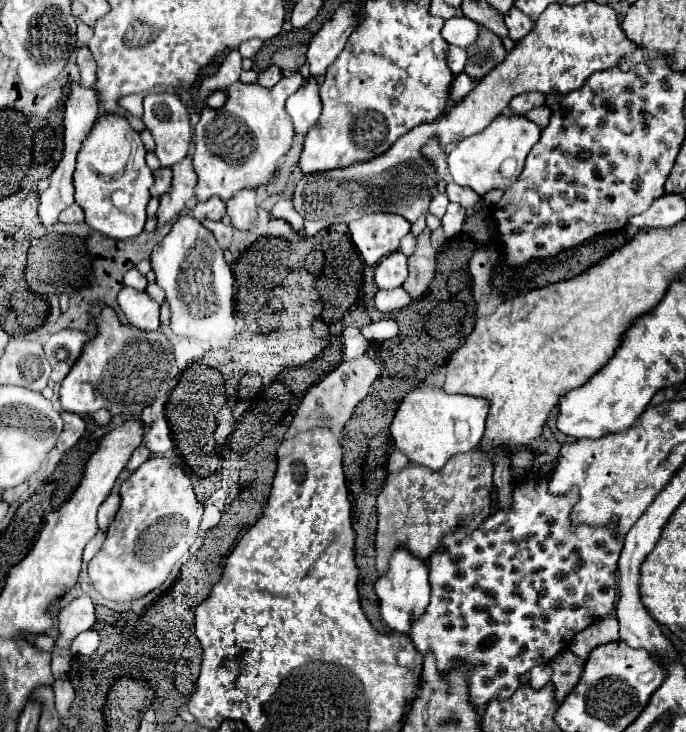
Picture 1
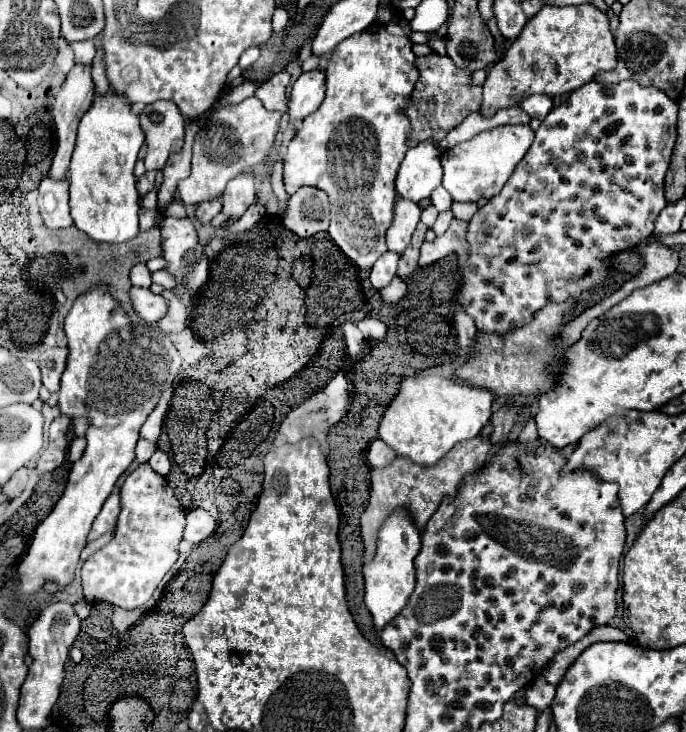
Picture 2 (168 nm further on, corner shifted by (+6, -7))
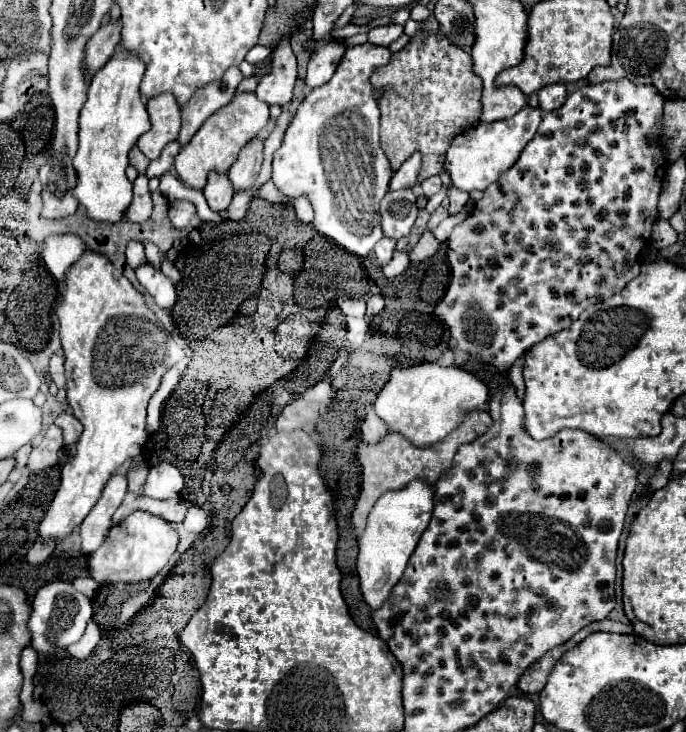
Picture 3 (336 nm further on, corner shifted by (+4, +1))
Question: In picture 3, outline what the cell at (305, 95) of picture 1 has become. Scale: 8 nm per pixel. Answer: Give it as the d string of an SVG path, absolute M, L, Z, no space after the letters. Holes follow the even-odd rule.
M337 39L337 41L329 41L327 45L317 47L317 49L311 53L311 59L309 59L305 83L307 83L311 89L315 89L315 87L327 83L327 81L333 77L333 73L335 73L337 65L339 65L341 57L345 55L345 51L347 51L347 47L345 47L345 43L339 41L339 39Z

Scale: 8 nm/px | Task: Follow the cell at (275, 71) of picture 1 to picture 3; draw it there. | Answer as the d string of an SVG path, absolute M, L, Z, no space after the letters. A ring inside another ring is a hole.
M283 37L273 51L271 73L263 75L255 95L269 105L285 105L291 101L297 81L297 61L289 45L289 37Z

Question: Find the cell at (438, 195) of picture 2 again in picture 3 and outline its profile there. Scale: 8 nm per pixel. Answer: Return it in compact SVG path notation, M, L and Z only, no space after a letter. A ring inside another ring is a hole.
M435 175L435 177L429 177L429 179L425 179L425 181L421 183L421 191L423 191L425 197L435 195L439 189L441 189L441 179L439 179L437 175Z

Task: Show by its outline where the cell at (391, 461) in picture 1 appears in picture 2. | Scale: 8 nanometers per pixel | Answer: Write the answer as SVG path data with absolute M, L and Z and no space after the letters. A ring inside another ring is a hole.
M375 439L373 441L375 445L369 447L369 453L367 453L367 459L373 467L387 467L389 463L393 463L393 459L397 457L395 451L391 451L391 447L387 447L381 439Z

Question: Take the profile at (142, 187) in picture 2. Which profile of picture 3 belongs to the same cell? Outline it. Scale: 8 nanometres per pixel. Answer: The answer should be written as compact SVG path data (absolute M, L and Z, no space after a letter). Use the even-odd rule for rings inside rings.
M173 141L173 143L167 143L165 145L165 149L161 151L161 155L159 155L159 159L155 159L155 161L151 161L149 163L149 167L147 167L147 177L151 179L151 177L161 177L163 173L167 173L169 169L171 169L171 165L173 165L173 159L175 159L175 155L181 151L181 143L179 141Z

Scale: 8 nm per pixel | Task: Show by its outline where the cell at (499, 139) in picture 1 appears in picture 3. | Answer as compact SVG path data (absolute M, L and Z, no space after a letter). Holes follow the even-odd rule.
M523 107L519 113L505 121L493 121L493 123L479 123L477 127L457 135L453 145L447 151L445 169L451 175L451 181L461 191L471 193L473 189L485 191L497 177L507 171L521 155L525 145L533 139L537 133L537 127L541 123L541 109L539 107Z

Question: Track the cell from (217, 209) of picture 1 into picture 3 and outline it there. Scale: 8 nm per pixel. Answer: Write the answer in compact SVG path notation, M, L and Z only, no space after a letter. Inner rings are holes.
M211 171L211 173L209 173L209 181L207 181L203 193L205 193L205 197L207 197L207 205L209 205L213 211L223 211L223 209L229 207L235 189L233 189L227 173Z

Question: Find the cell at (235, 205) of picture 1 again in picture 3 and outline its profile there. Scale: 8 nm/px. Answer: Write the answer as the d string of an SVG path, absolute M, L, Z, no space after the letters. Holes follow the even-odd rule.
M255 137L241 149L237 161L227 171L235 191L249 189L255 183L255 177L261 169L261 161L263 161L263 139Z

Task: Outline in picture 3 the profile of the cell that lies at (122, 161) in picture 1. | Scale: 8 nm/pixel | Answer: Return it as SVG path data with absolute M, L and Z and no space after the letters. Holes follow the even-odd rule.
M119 45L113 57L93 73L89 83L89 95L79 115L79 151L73 159L79 183L73 193L95 221L123 221L133 197L131 183L125 177L129 165L127 155L139 135L149 131L149 115L139 93L143 73L145 63L139 53Z

